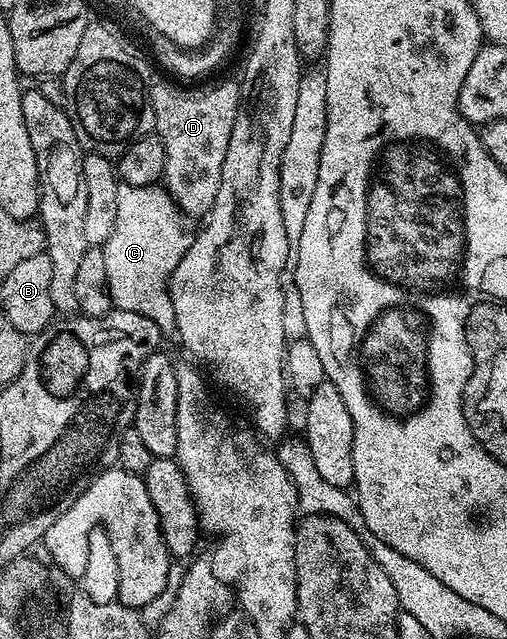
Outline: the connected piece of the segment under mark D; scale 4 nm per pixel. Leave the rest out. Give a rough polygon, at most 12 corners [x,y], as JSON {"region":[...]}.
{"region":[[239,81],[149,85],[183,217],[220,190]]}

